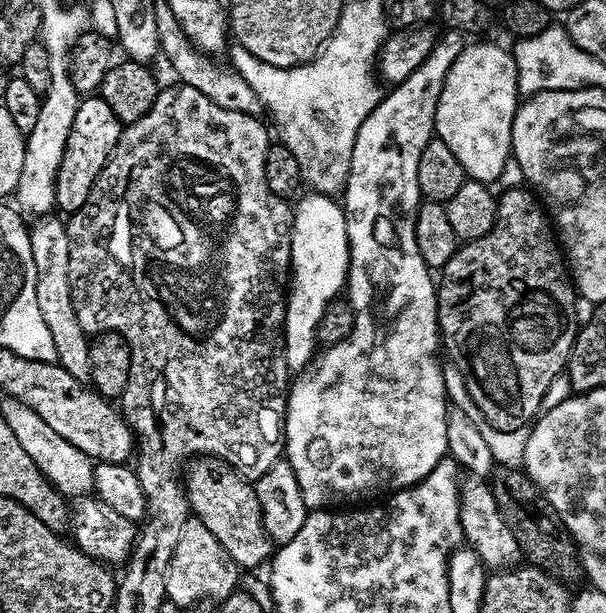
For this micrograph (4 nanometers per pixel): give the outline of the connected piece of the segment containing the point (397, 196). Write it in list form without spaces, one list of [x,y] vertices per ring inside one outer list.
[[[436,45],[429,55],[417,65],[417,69],[413,69],[413,73],[409,73],[409,77],[405,77],[400,83],[394,84],[390,88],[391,92],[388,95],[386,92],[380,98],[379,104],[367,114],[365,121],[359,127],[357,141],[353,145],[351,168],[347,174],[347,186],[341,192],[341,202],[343,211],[347,214],[348,249],[351,251],[351,260],[347,263],[345,291],[355,291],[355,295],[363,297],[363,411],[359,409],[359,413],[355,411],[355,415],[351,415],[353,407],[347,405],[347,401],[351,401],[351,399],[343,397],[341,385],[339,385],[337,375],[335,375],[337,361],[345,363],[345,347],[341,347],[341,340],[337,340],[336,343],[322,348],[321,353],[331,353],[329,359],[326,359],[321,353],[316,354],[313,359],[313,366],[310,369],[300,370],[294,376],[293,382],[290,384],[289,390],[285,395],[285,410],[281,416],[283,424],[281,438],[285,448],[287,464],[291,466],[293,473],[297,477],[297,485],[301,485],[301,497],[308,509],[326,508],[330,504],[327,502],[330,501],[331,495],[363,495],[366,491],[384,490],[383,492],[386,492],[388,489],[411,487],[414,483],[420,483],[439,464],[440,460],[448,454],[446,443],[446,415],[449,408],[449,402],[447,402],[447,383],[443,380],[443,371],[439,368],[438,357],[435,356],[435,350],[438,352],[441,347],[437,283],[433,278],[432,268],[425,265],[425,261],[417,249],[415,214],[419,211],[421,202],[419,186],[417,185],[417,161],[421,161],[421,149],[425,149],[427,142],[433,138],[435,106],[439,100],[439,93],[443,88],[443,81],[459,53],[460,48],[458,46],[443,47],[443,45]]]

